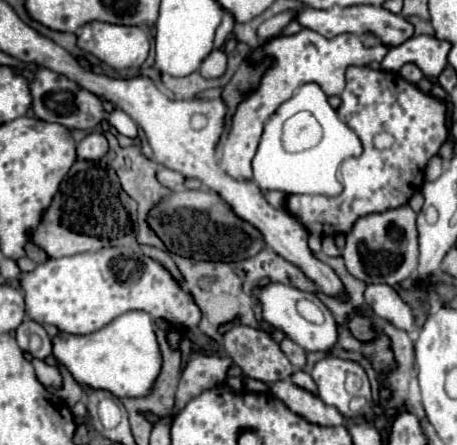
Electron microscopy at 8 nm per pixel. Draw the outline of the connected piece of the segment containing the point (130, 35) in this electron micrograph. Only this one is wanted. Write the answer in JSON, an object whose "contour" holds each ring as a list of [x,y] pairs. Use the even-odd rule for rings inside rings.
{"contour":[[[89,21],[79,31],[77,47],[113,69],[129,69],[143,65],[151,45],[143,27]]]}

